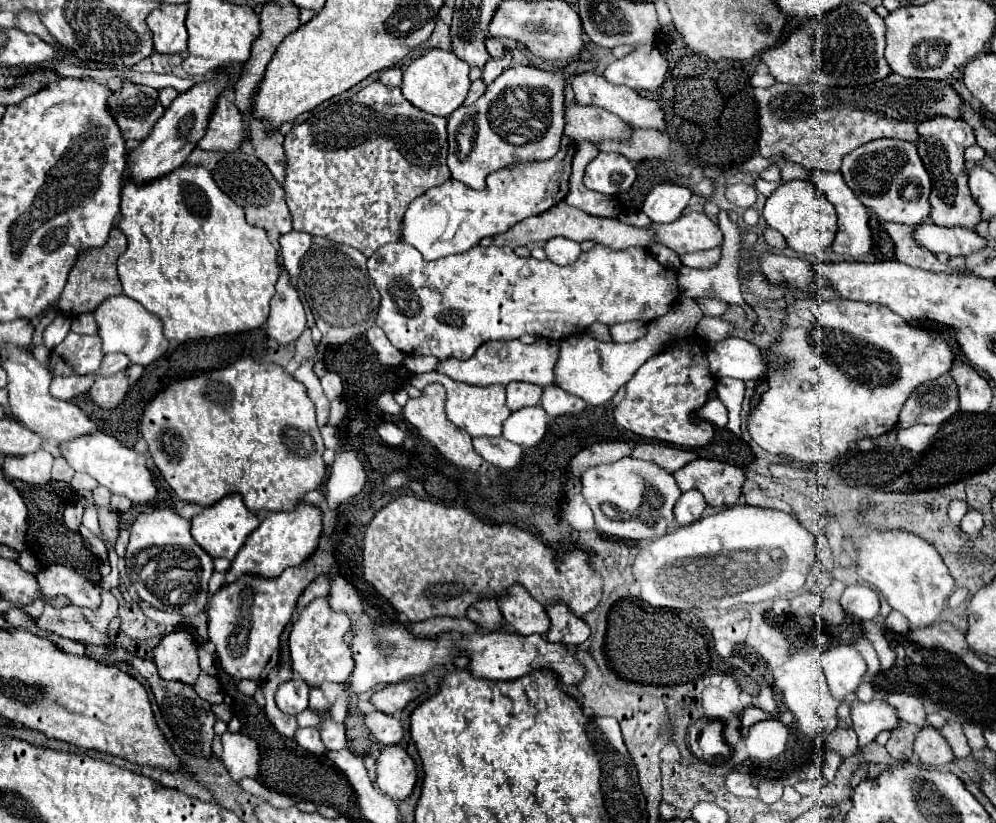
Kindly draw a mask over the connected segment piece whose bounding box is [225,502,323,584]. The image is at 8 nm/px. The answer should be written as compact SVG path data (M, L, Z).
M301 502L293 512L269 512L261 520L259 528L247 538L243 548L237 552L235 560L229 566L225 576L225 584L237 582L243 574L247 576L263 576L277 578L285 568L303 564L315 550L319 542L319 534L323 530L321 512L315 506Z

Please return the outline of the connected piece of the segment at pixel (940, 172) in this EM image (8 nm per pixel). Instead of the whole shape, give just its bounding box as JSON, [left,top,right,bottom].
[917,116,979,228]

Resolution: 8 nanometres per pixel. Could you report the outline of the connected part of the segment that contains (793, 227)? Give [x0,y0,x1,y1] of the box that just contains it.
[763,180,837,254]

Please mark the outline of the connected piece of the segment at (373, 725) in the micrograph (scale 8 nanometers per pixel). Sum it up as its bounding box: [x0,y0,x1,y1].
[365,712,403,746]

